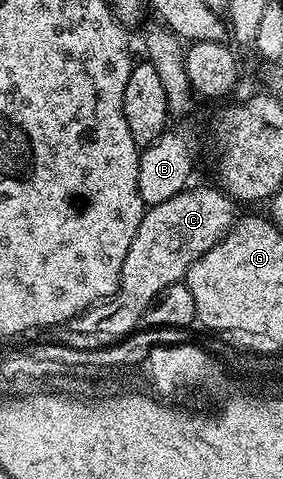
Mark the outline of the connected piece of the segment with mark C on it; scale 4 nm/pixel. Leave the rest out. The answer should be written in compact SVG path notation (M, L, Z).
M201 187L198 191L186 189L168 197L167 201L150 206L143 221L139 221L131 249L127 249L117 292L88 307L72 320L71 327L81 335L126 337L136 332L142 326L145 310L147 305L151 305L155 293L167 289L167 285L182 282L191 265L199 261L199 257L203 257L203 253L207 253L207 249L219 242L237 222L238 204L224 190L213 187Z

